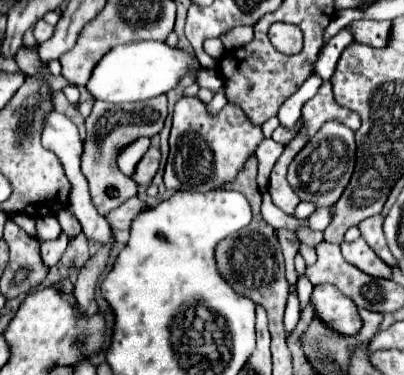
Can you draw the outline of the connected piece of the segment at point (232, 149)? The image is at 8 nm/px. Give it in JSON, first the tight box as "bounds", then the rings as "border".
{"bounds":[164,97,264,191],"border":[[[182,97],[174,107],[174,123],[170,131],[170,157],[168,157],[166,171],[164,171],[164,185],[166,189],[174,189],[174,191],[178,189],[188,189],[188,191],[220,189],[226,183],[232,183],[236,179],[236,175],[240,173],[248,157],[256,153],[256,147],[262,143],[262,139],[264,139],[262,127],[252,125],[248,121],[248,115],[238,105],[226,103],[226,107],[220,113],[210,115],[206,109],[206,103],[202,103],[198,97]]]}

